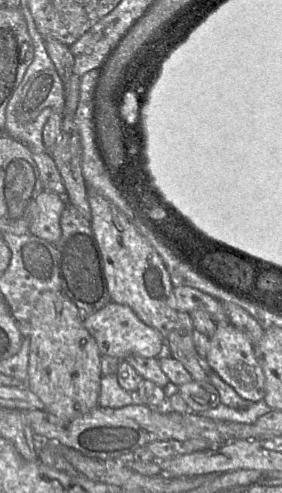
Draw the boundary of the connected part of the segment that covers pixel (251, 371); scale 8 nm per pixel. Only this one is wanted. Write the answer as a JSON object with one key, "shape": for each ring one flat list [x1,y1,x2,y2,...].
{"shape":[[230,322,218,323,209,340,210,347,205,359,212,370,243,399,253,403,262,400,265,395,265,376,254,355,254,346,244,333]]}

